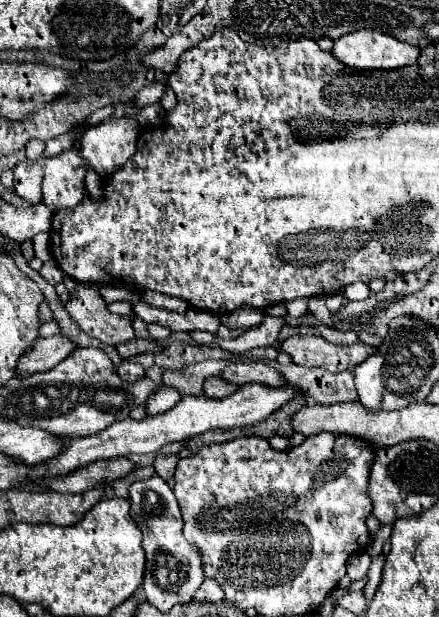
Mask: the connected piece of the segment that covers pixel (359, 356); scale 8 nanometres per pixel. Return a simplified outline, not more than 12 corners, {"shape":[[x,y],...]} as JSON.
{"shape":[[322,336],[280,344],[294,364],[354,370],[374,352],[364,342],[340,346]]}

